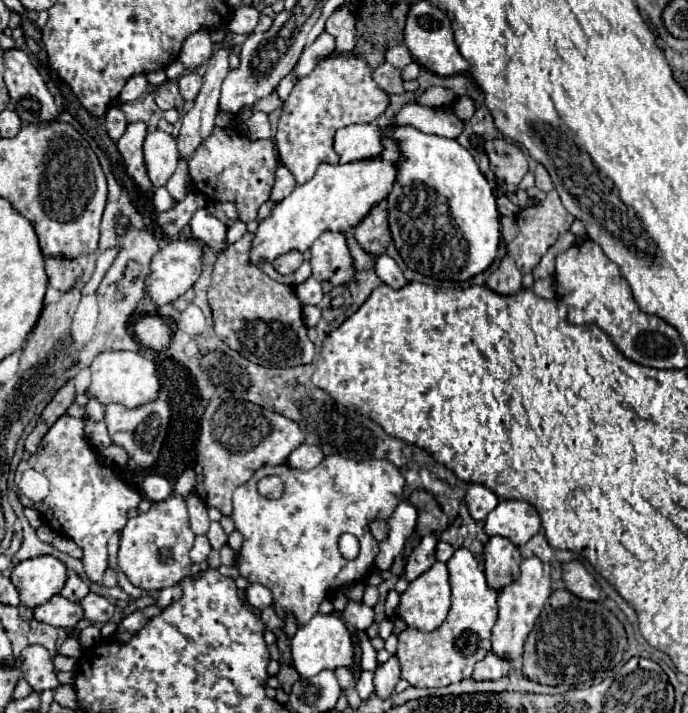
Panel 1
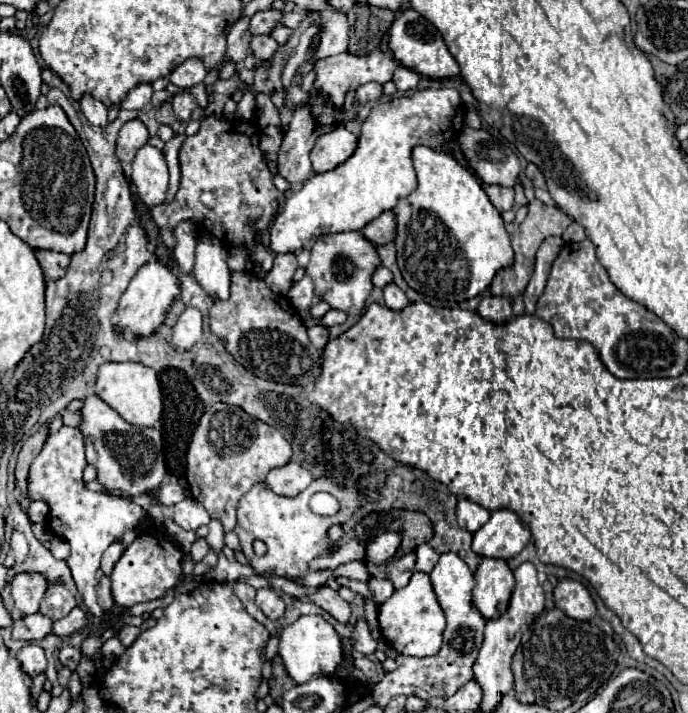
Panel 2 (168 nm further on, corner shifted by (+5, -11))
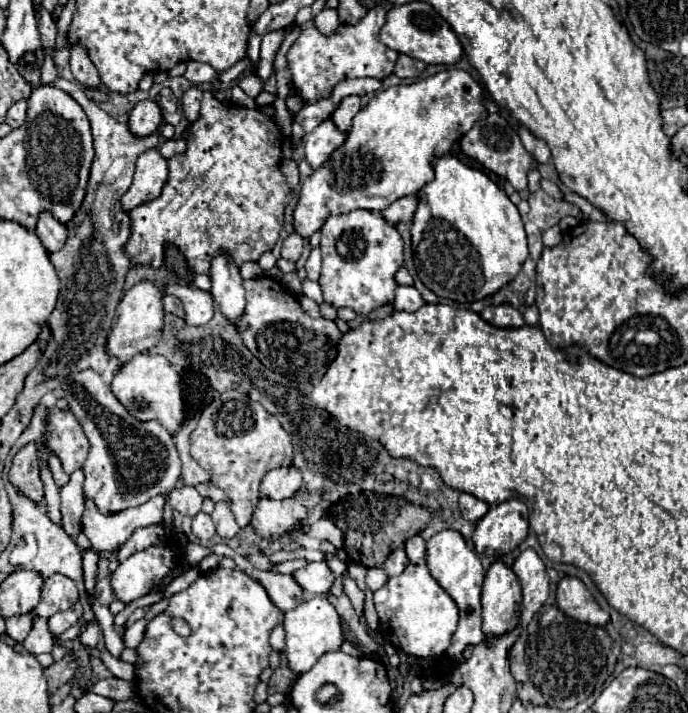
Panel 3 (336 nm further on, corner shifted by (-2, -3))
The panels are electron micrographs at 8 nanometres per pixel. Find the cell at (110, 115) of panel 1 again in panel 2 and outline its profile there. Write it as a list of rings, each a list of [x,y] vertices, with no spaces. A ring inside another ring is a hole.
[[[84,95],[84,99],[80,101],[80,107],[82,107],[82,113],[86,115],[86,119],[96,125],[96,127],[106,127],[110,121],[108,121],[108,109],[104,103],[92,99],[90,95]]]

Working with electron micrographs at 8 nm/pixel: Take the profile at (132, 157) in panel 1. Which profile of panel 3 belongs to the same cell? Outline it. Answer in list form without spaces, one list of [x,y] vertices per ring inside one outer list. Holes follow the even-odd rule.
[[[139,101],[131,115],[129,115],[129,127],[133,131],[133,135],[137,137],[147,137],[151,133],[155,133],[159,129],[163,121],[163,113],[161,113],[161,107],[157,105],[157,101]]]

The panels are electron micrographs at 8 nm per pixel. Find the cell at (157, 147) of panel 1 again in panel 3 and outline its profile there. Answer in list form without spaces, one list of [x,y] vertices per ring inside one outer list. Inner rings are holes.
[[[157,149],[143,153],[137,159],[133,183],[121,197],[121,209],[131,211],[141,203],[159,197],[165,181],[167,181],[167,159],[163,159]]]

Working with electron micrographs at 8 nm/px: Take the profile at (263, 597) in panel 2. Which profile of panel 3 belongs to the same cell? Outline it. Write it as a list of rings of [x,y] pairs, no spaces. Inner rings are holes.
[[[255,567],[249,569],[249,575],[257,579],[273,599],[273,603],[285,613],[299,603],[303,603],[303,589],[301,585],[293,579],[293,575],[281,575],[281,573],[269,573],[269,571],[259,571]]]

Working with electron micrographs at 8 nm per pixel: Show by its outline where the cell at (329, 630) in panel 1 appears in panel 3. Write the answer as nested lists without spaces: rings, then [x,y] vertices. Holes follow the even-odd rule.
[[[323,595],[303,601],[299,607],[287,611],[283,615],[283,627],[285,627],[285,655],[289,661],[289,667],[297,675],[309,671],[315,665],[315,659],[319,659],[319,655],[339,649],[343,641],[341,619],[335,607],[329,603],[329,599]]]

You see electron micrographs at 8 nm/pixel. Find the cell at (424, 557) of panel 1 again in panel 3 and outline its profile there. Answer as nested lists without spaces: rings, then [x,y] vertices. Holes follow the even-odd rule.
[[[395,549],[395,551],[389,553],[389,557],[387,557],[385,565],[383,565],[383,571],[387,573],[387,577],[395,577],[395,575],[399,575],[407,565],[409,565],[409,559],[407,559],[405,551],[403,551],[403,549]]]

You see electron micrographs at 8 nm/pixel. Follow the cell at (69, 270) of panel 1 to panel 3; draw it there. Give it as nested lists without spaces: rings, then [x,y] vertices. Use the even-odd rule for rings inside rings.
[[[43,211],[39,215],[35,233],[49,253],[59,251],[59,247],[63,247],[63,243],[67,239],[67,227],[63,223],[59,223],[57,219],[53,219],[53,215],[49,211]]]

